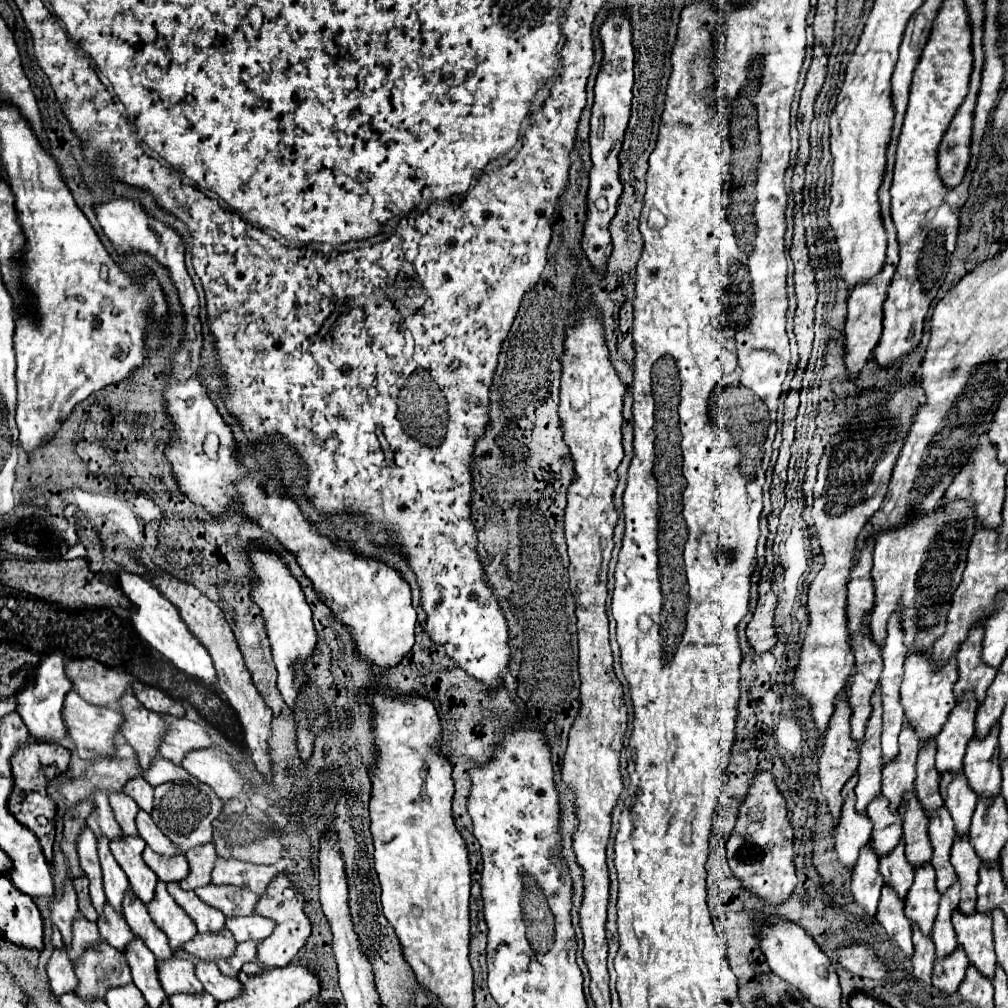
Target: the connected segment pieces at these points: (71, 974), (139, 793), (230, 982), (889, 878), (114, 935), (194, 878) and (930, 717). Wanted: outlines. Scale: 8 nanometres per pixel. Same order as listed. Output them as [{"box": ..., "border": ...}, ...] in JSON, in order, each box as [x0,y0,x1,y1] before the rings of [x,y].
[{"box":[47,928,77,996],"border":[[[53,928],[53,940],[57,950],[53,952],[53,956],[47,962],[47,974],[51,980],[51,990],[55,996],[63,996],[67,992],[75,992],[77,988],[77,976],[73,970],[73,964],[67,956],[67,950],[61,946],[61,942],[57,942],[59,930]]]},{"box":[123,776,155,812],"border":[[[137,776],[137,778],[129,780],[125,784],[123,792],[127,796],[131,796],[141,810],[145,810],[145,812],[153,810],[153,794],[155,794],[155,790],[153,790],[153,786],[147,784],[147,780],[143,776]]]},{"box":[195,962,243,1002],"border":[[[199,962],[195,966],[197,978],[201,980],[203,988],[217,1000],[227,1002],[233,998],[239,998],[243,994],[243,984],[237,978],[223,976],[215,962]]]},{"box":[879,842,913,900],"border":[[[901,842],[889,856],[885,856],[885,860],[879,862],[879,872],[885,878],[885,884],[889,888],[893,888],[901,900],[905,900],[907,890],[913,884],[913,868],[909,868],[909,864],[905,864],[905,854],[901,852]]]},{"box":[97,904,135,954],"border":[[[109,904],[105,906],[105,914],[97,920],[99,924],[99,934],[101,938],[113,946],[117,952],[125,954],[125,948],[127,944],[135,938],[131,932],[129,932],[129,926],[125,924],[123,916],[119,916],[117,912],[113,912],[113,908],[109,908]]]},{"box":[179,842,217,890],"border":[[[209,842],[209,844],[203,844],[201,848],[191,848],[185,856],[189,860],[189,876],[181,880],[179,886],[183,890],[195,890],[211,884],[211,870],[217,860],[215,846]]]},{"box":[901,652,957,744],"border":[[[917,652],[907,654],[903,684],[901,684],[901,706],[905,710],[905,724],[909,724],[915,730],[921,744],[927,744],[941,732],[943,724],[947,722],[949,712],[955,708],[957,704],[953,700],[955,678],[957,678],[957,668],[953,668],[953,660],[945,668],[935,670],[927,654],[917,654]]]}]

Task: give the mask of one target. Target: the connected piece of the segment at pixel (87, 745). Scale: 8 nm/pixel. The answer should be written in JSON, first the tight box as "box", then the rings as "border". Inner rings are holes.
{"box":[63,690,125,760],"border":[[[75,690],[69,692],[69,696],[65,698],[65,708],[63,708],[63,722],[69,728],[69,736],[77,746],[77,752],[81,758],[85,760],[95,760],[95,758],[105,758],[105,756],[113,756],[115,752],[115,734],[119,732],[121,724],[125,722],[125,716],[113,708],[105,708],[105,706],[95,706],[85,702]]]}

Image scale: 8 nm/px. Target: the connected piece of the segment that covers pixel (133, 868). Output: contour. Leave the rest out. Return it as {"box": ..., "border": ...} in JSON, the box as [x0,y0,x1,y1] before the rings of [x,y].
{"box":[111,836,157,904],"border":[[[123,836],[121,840],[111,842],[111,852],[113,852],[117,864],[127,874],[135,896],[143,904],[149,904],[149,900],[155,898],[157,876],[153,876],[153,870],[149,870],[147,864],[143,862],[143,858],[141,858],[143,848],[145,848],[145,840],[137,838],[137,836]]]}

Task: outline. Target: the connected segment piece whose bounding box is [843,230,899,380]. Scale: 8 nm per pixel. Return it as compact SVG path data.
M887 230L887 244L889 244L889 248L887 248L887 262L885 262L883 270L873 280L869 280L869 284L861 284L861 288L853 288L853 292L849 296L849 302L847 302L843 362L845 362L845 368L847 368L851 380L855 380L859 376L859 372L865 368L873 348L877 346L877 342L881 338L881 330L883 330L883 302L885 302L885 296L887 296L887 290L889 290L891 278L895 274L895 268L899 264L895 230Z

